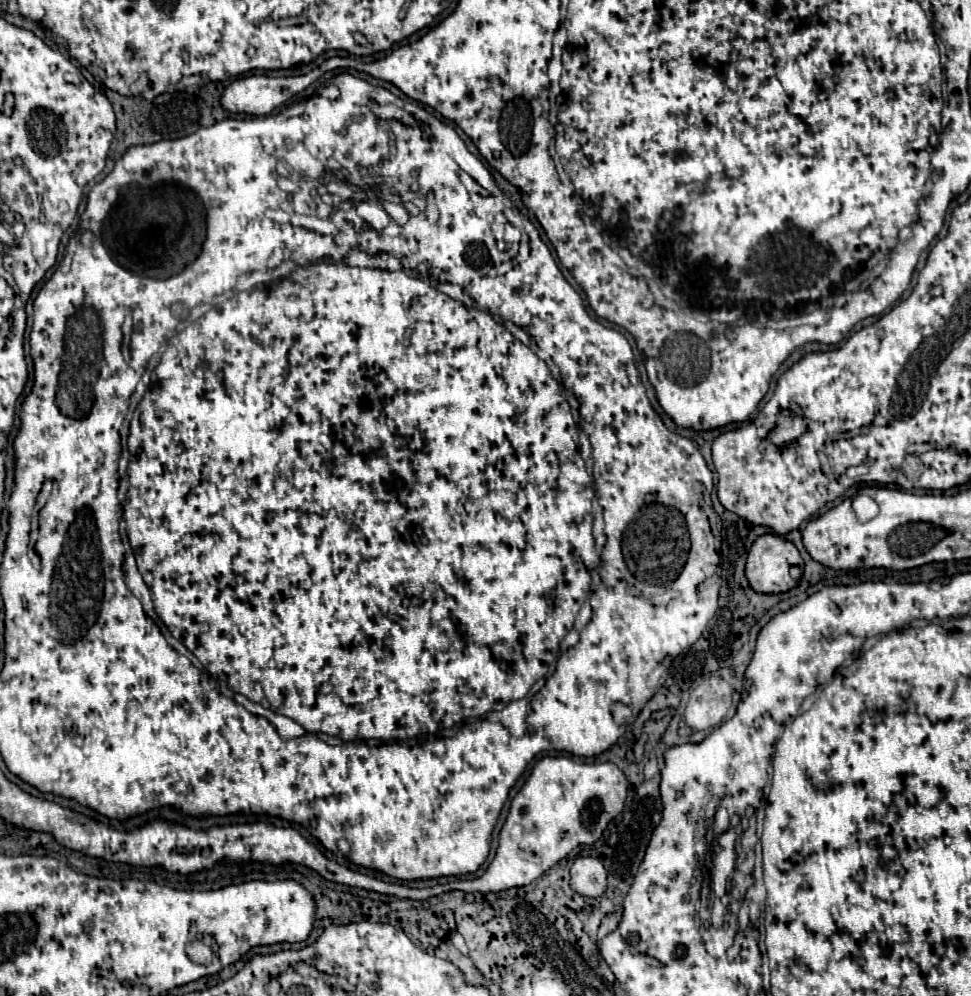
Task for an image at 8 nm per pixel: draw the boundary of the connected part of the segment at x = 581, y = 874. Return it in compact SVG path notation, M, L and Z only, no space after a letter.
M580 856L570 868L572 886L578 894L584 897L600 896L606 886L606 868L600 860L590 856Z

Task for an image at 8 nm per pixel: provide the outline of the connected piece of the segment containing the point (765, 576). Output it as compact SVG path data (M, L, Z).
M764 534L748 552L746 578L758 594L782 594L796 586L796 580L790 578L790 566L804 568L796 546L778 536Z

